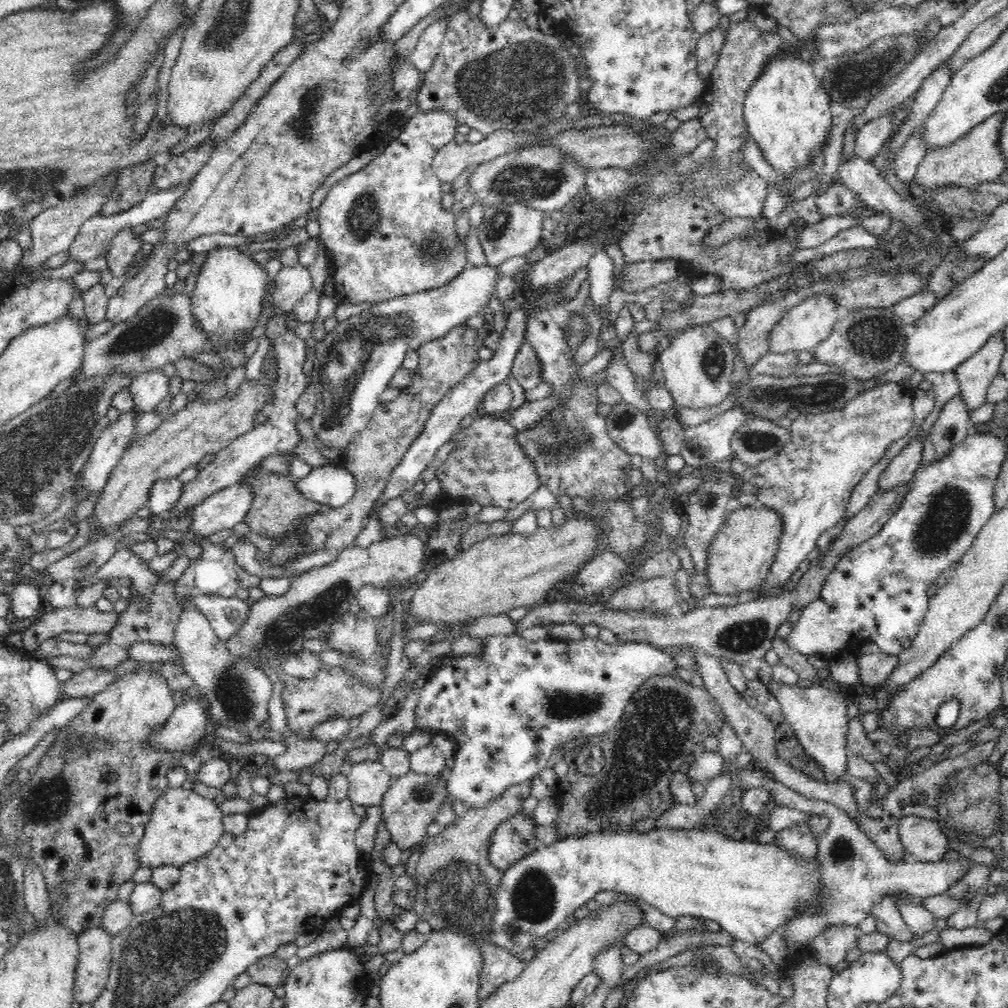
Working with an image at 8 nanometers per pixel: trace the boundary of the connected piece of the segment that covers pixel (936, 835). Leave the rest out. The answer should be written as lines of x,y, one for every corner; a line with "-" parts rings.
916,815
898,817
898,835
900,842
906,852
914,854
915,859
920,862
942,861
948,849
948,836
944,835
942,825
926,817

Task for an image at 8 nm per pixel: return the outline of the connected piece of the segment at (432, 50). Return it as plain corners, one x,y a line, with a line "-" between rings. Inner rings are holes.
445,20
435,21
430,27
424,30
415,49
412,51
410,56
411,61
416,66
416,69
418,69
420,78
432,68
432,64
434,64
434,60
438,56
440,45
444,40
446,29
447,22

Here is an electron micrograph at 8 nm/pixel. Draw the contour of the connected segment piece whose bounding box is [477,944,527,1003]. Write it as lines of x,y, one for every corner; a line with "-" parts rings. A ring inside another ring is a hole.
486,944
481,953
484,960
477,997
483,1003
500,985
520,976
526,970
527,964
522,962
520,955
512,955
507,949
492,944

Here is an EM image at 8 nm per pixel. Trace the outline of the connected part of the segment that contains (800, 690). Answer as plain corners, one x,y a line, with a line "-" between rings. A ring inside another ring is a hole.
770,680
770,684
764,686
770,695
773,695
780,704
781,711
786,717
786,721
790,723
790,727
794,729
796,737
805,751
817,762
830,780
844,779
847,775
847,756
846,736
848,734
848,716
846,715
848,704
845,698
840,694
836,687
832,687
828,683
813,682
805,684
782,684
775,680

